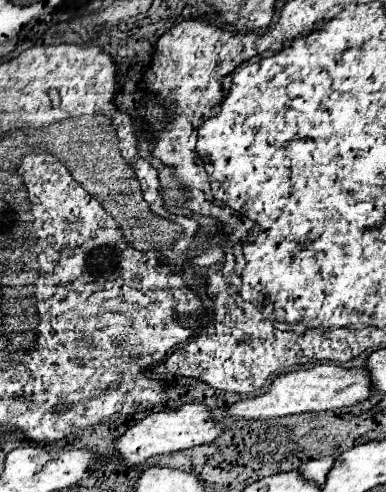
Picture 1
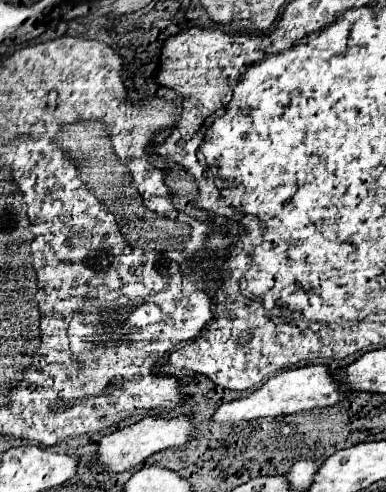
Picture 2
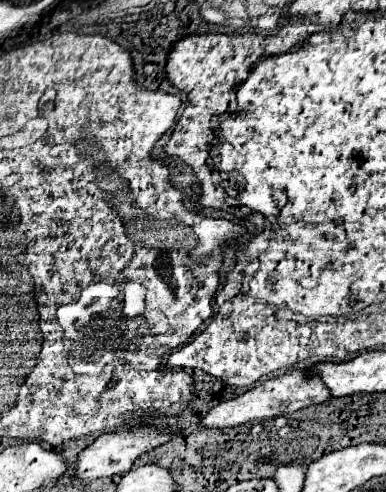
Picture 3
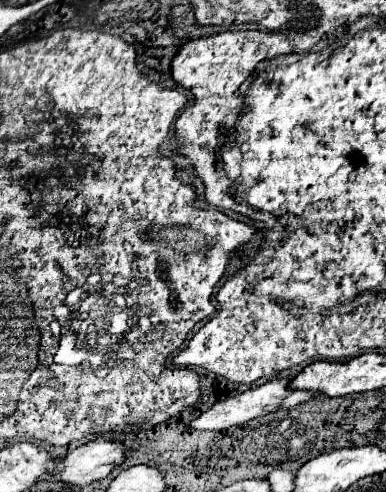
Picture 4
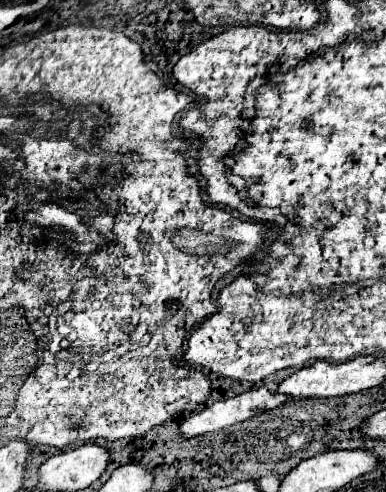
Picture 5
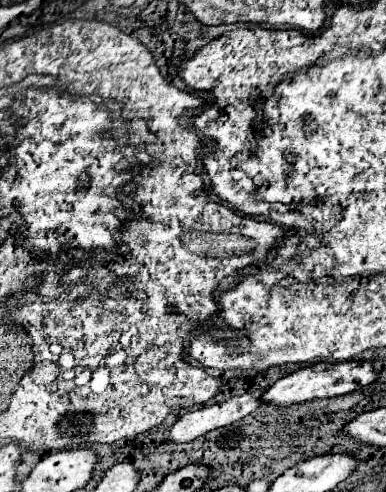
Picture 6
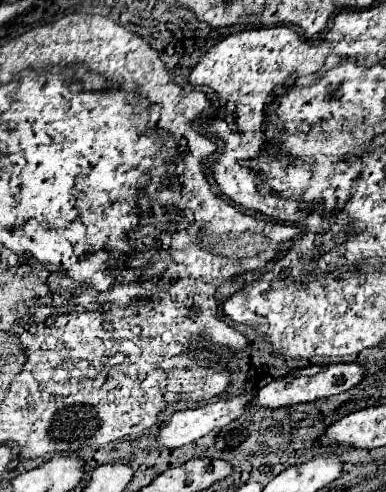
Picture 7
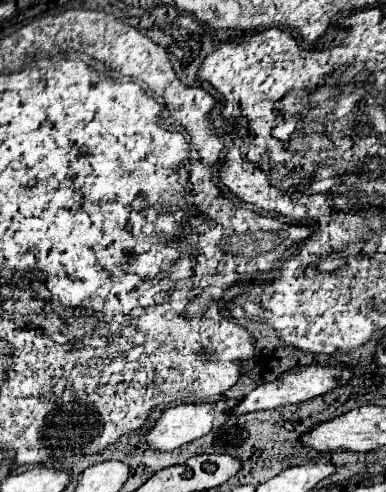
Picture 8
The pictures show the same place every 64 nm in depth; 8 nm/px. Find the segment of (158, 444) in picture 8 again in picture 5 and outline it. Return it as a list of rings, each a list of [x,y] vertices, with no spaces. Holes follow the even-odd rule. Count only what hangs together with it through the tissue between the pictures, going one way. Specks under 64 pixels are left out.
[[[270,382],[260,388],[248,390],[240,396],[234,396],[234,398],[228,398],[222,402],[214,402],[206,410],[186,418],[180,424],[180,434],[190,438],[196,434],[222,430],[222,428],[228,428],[236,422],[244,422],[246,418],[256,416],[264,410],[278,408],[290,400],[292,400],[290,396],[278,392],[278,382]]]

